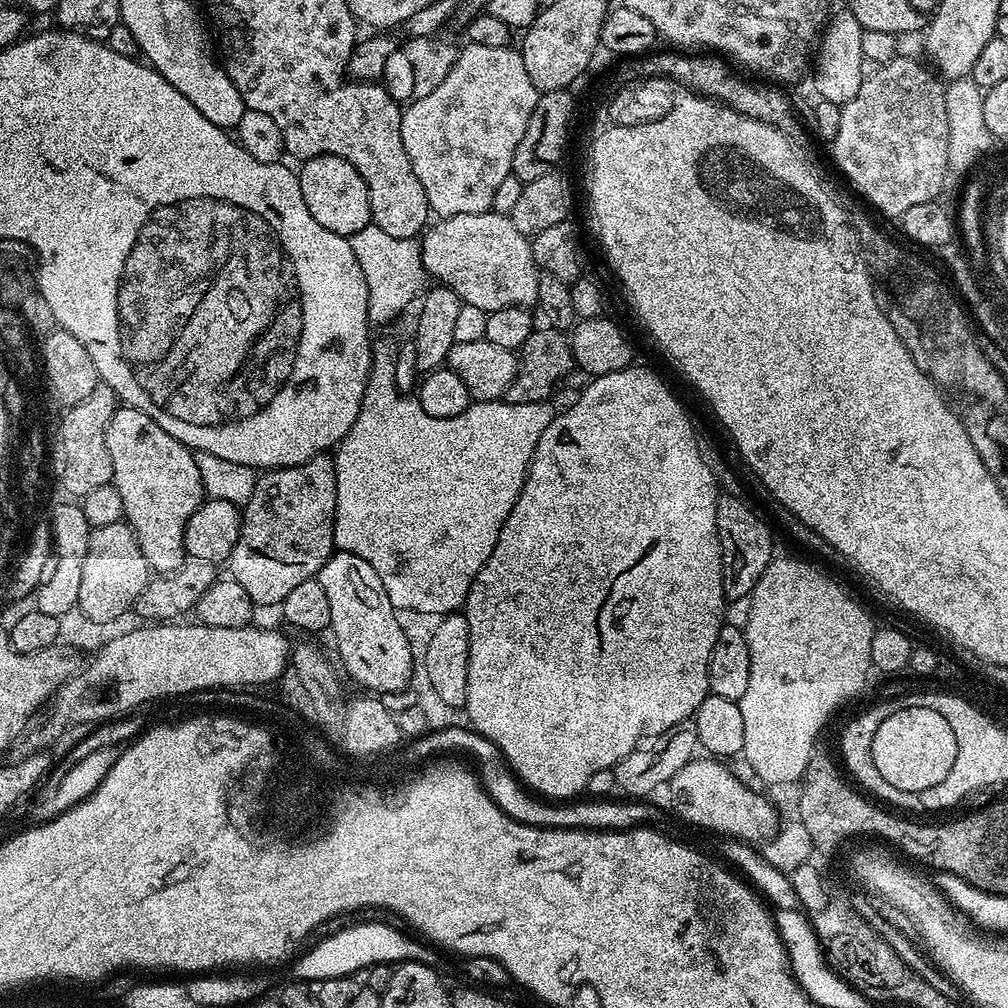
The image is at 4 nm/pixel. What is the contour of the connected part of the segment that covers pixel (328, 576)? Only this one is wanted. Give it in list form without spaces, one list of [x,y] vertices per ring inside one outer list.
[[[333,551],[332,557],[325,562],[318,577],[323,592],[326,594],[326,599],[330,602],[330,636],[336,639],[336,652],[340,655],[340,660],[344,663],[344,668],[361,684],[361,689],[367,690],[372,694],[384,694],[380,692],[400,692],[412,680],[412,644],[408,641],[408,636],[404,633],[404,628],[400,625],[398,610],[390,602],[390,598],[386,594],[386,590],[382,586],[382,578],[378,578],[378,573],[374,571],[374,566],[370,566],[370,562],[366,562],[366,558],[358,558],[349,552]]]

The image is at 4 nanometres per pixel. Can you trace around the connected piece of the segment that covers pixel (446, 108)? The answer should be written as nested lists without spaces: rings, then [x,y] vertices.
[[[471,42],[465,45],[459,49],[450,74],[442,78],[442,86],[412,100],[409,108],[405,107],[400,113],[402,146],[406,146],[410,166],[414,166],[418,182],[422,182],[422,190],[426,190],[429,209],[440,218],[491,209],[498,185],[512,175],[514,150],[518,150],[518,142],[522,142],[534,106],[541,98],[534,82],[530,82],[530,74],[526,74],[526,62],[522,62],[515,47],[478,46]]]

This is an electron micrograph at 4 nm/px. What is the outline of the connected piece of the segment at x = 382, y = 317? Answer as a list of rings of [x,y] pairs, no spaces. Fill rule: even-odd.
[[[373,223],[349,236],[348,241],[354,250],[354,258],[358,258],[358,266],[362,266],[362,278],[366,278],[369,325],[388,324],[392,319],[392,322],[395,321],[426,288],[419,243],[416,240],[390,238],[390,234],[378,230]]]

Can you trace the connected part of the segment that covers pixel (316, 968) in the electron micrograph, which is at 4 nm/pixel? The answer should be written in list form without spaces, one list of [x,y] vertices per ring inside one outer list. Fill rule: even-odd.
[[[356,924],[353,928],[344,928],[341,932],[336,932],[333,936],[318,941],[297,962],[295,979],[300,982],[319,982],[339,976],[348,976],[351,972],[363,972],[375,964],[392,966],[397,962],[411,962],[435,965],[437,961],[435,954],[431,952],[433,949],[427,943],[416,940],[411,940],[406,933],[399,932],[398,929],[391,928],[388,924]]]

